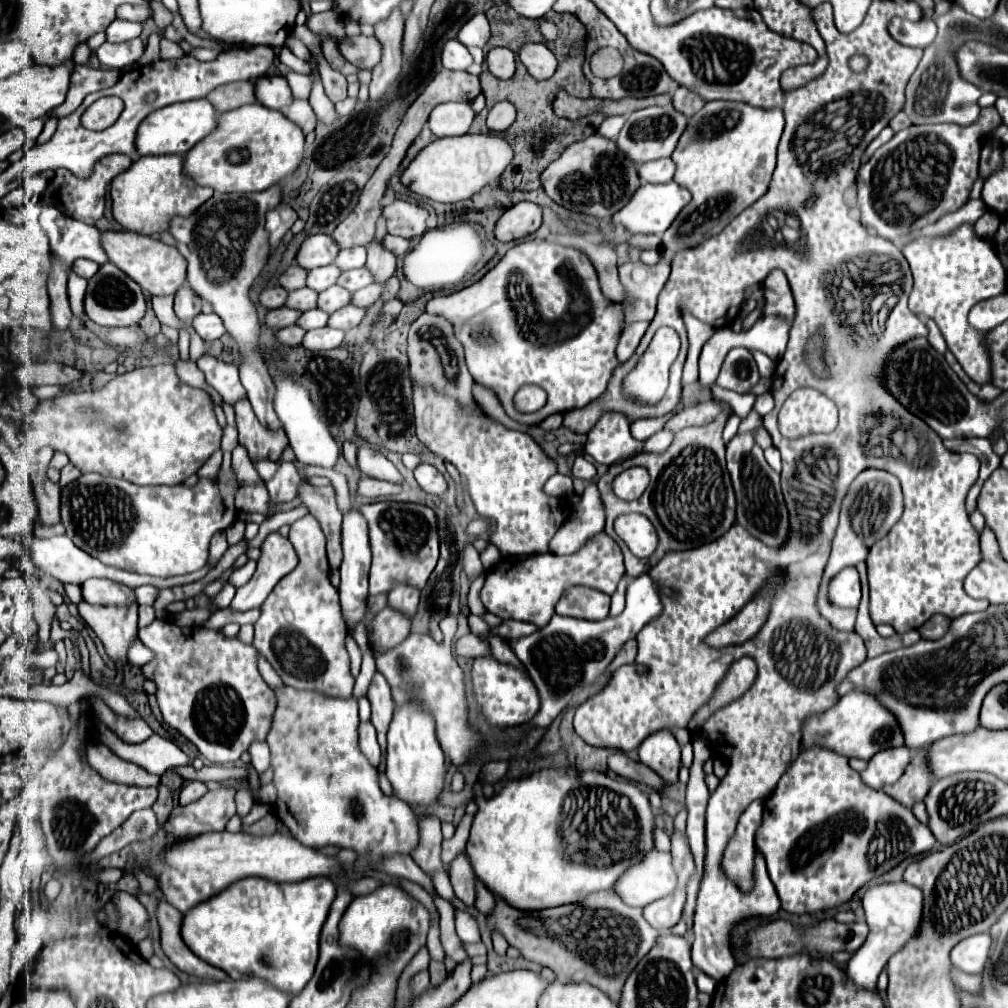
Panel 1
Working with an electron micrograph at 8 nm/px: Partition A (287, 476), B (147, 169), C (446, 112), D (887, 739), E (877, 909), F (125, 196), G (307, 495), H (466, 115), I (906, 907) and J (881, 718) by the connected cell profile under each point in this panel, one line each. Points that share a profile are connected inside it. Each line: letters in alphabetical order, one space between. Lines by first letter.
A
B F
C H
D J
E I
G

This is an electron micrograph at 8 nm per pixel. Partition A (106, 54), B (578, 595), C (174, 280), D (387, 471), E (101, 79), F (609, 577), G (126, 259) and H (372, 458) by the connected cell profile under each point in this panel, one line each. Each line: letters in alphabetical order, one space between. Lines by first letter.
A
B
C G
D H
E
F

